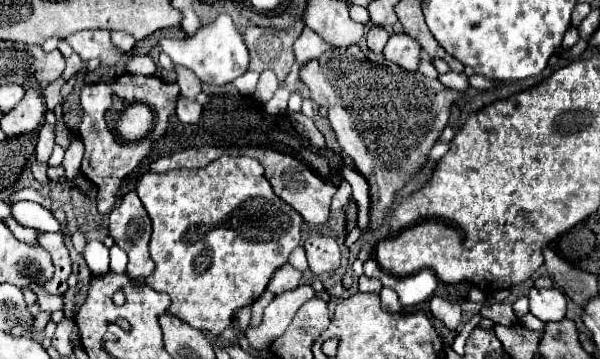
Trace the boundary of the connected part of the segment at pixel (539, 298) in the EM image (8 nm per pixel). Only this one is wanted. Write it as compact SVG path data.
M537 289L529 291L529 311L543 323L561 321L565 317L565 295L559 289Z

